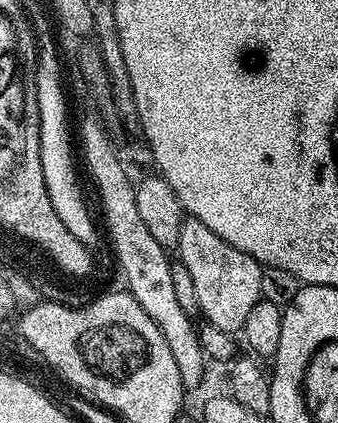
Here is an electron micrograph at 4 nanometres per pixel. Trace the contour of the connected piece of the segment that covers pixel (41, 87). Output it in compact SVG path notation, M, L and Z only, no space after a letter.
M43 23L39 24L37 29L33 31L33 47L37 49L37 57L35 59L36 67L31 71L31 85L34 89L34 95L36 97L37 112L40 117L40 161L43 168L44 185L47 186L48 196L51 198L51 203L55 208L55 213L62 219L63 225L83 245L90 251L95 251L99 245L99 237L101 238L100 228L95 227L95 223L91 217L91 213L85 203L83 193L81 191L81 185L79 183L79 175L75 167L75 159L73 157L73 147L75 151L75 145L71 143L71 131L69 129L69 113L67 111L67 91L58 86L59 75L57 73L62 68L61 61L57 55L57 49L55 47L55 41L51 35L50 29Z

